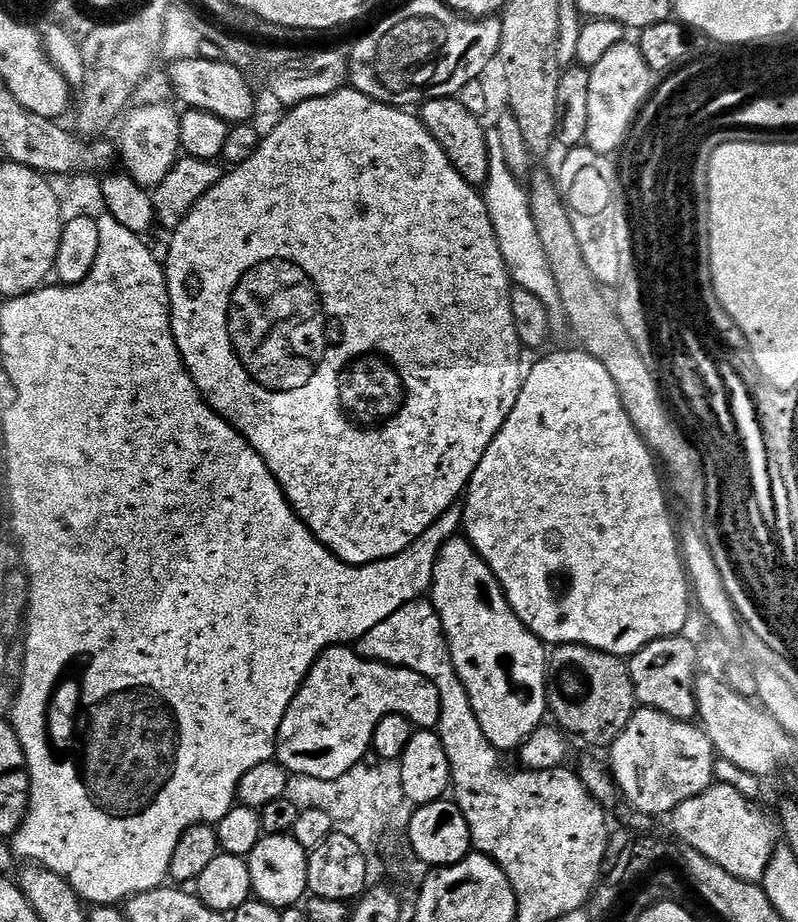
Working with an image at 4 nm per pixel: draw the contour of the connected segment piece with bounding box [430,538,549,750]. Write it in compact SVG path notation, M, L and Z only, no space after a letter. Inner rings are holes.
M467 538L448 540L438 554L432 575L430 599L444 627L444 639L452 655L452 665L468 695L472 713L478 718L480 729L493 748L517 748L528 735L545 723L548 712L548 657L545 645L516 617L504 589L486 561L477 554Z

